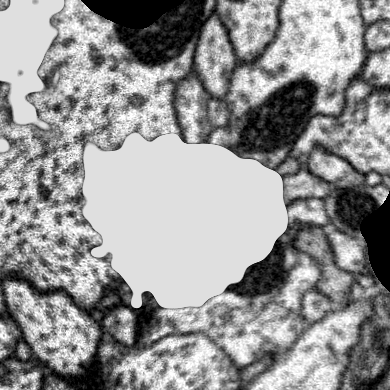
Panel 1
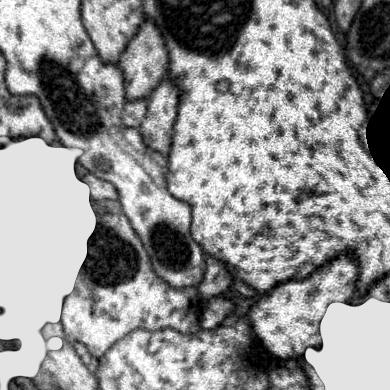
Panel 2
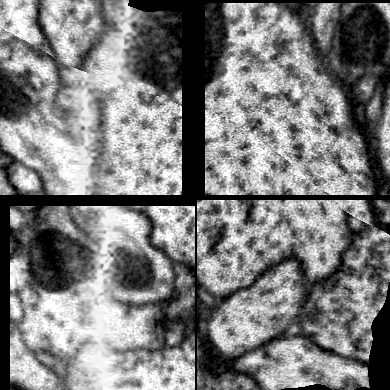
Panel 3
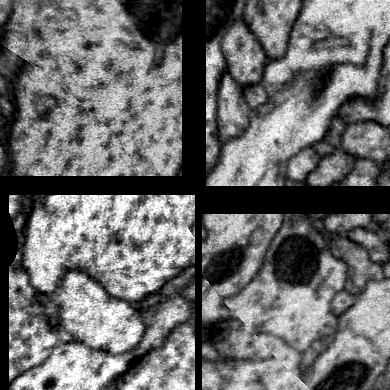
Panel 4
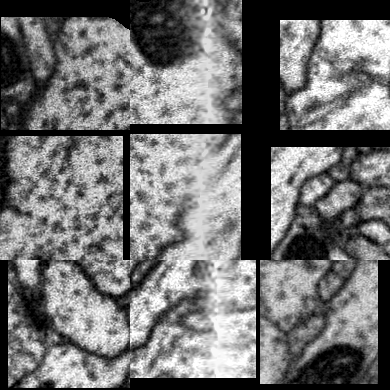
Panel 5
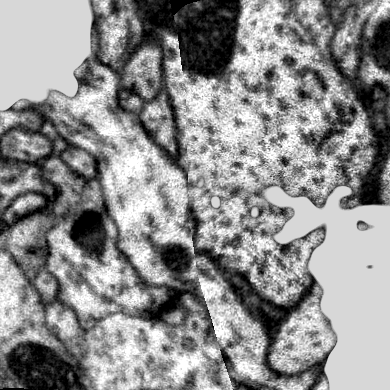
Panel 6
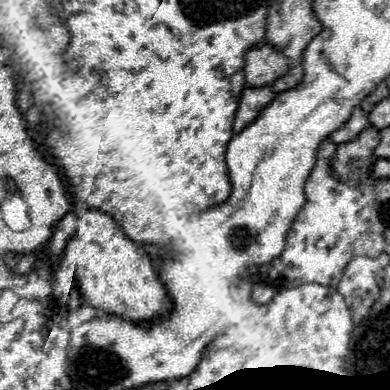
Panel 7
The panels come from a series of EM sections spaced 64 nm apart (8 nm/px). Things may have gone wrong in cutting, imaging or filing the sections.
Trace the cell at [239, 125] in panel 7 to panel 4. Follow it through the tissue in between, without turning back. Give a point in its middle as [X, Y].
[233, 117]

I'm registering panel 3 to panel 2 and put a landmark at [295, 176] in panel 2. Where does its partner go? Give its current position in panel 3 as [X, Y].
[253, 172]

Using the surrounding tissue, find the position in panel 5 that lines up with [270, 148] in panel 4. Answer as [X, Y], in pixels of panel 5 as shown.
[279, 174]

